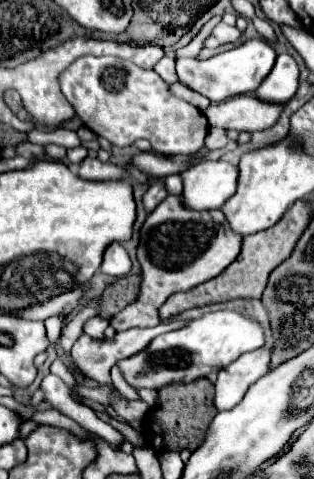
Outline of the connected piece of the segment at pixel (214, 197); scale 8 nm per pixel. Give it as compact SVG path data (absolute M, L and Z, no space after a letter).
M199 161L181 173L183 207L193 211L219 209L237 187L237 167L227 161Z

